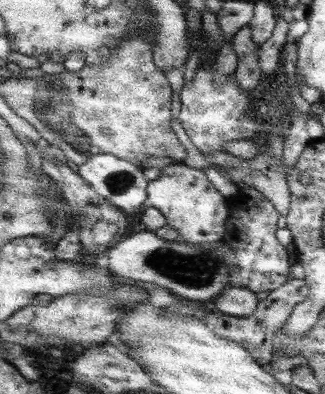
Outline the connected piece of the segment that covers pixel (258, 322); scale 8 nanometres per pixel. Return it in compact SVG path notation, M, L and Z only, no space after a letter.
M291 278L280 287L269 291L264 300L260 300L256 309L246 317L232 317L222 315L216 319L216 323L210 323L210 331L213 331L218 337L223 337L228 341L240 344L254 356L254 360L262 366L272 363L272 349L276 331L283 327L290 317L292 310L297 303L304 301L309 294L309 287L303 279Z

